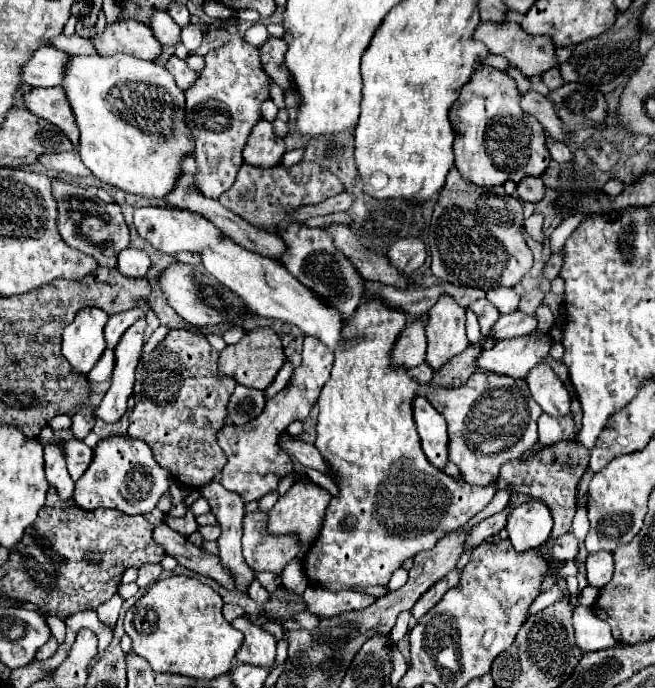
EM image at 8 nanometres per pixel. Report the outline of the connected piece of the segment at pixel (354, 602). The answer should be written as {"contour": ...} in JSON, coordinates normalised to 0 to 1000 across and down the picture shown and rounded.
{"contour":[[[467,855],[464,860],[464,875],[470,878],[470,887],[476,892],[489,892],[489,895],[513,895],[522,892],[528,887],[553,887],[565,878],[571,878],[568,863],[556,863],[556,860],[501,860],[495,855]]]}

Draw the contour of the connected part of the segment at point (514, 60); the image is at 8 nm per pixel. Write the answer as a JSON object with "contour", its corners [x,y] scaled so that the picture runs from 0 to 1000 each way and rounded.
{"contour":[[[733,32],[724,47],[724,58],[739,61],[751,78],[763,78],[763,81],[776,84],[776,90],[785,99],[791,99],[800,110],[824,110],[827,105],[852,96],[849,78],[846,78],[846,73],[849,73],[846,61],[834,52],[809,52],[785,32],[769,32],[769,35]]]}

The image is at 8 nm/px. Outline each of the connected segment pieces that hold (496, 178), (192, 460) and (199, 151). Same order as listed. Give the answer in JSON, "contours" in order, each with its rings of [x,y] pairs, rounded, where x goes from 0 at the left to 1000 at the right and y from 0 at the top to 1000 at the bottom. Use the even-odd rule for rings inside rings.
{"contours":[[[[751,96],[730,99],[718,119],[705,125],[699,145],[687,157],[687,177],[696,186],[693,241],[708,262],[730,270],[766,270],[773,262],[797,262],[800,256],[827,256],[840,238],[840,224],[831,212],[831,186],[815,169],[794,160],[794,134],[785,116]],[[766,172],[791,174],[794,183],[757,183]],[[812,183],[812,206],[794,209],[785,203],[797,186]]],[[[260,480],[253,491],[238,503],[235,512],[220,515],[208,535],[208,561],[205,578],[208,590],[198,599],[198,622],[195,634],[223,640],[226,648],[235,654],[235,666],[247,674],[269,701],[278,706],[305,709],[318,703],[327,689],[333,689],[345,674],[345,660],[330,645],[333,625],[342,619],[345,610],[345,587],[360,564],[360,552],[339,547],[330,535],[333,512],[318,500],[318,494],[305,483],[293,480]]],[[[351,55],[351,61],[318,73],[311,99],[302,102],[302,116],[284,131],[281,154],[302,241],[296,267],[308,285],[333,291],[333,285],[357,267],[360,250],[373,235],[369,215],[376,201],[400,172],[397,148],[403,142],[409,142],[409,119],[391,67],[376,64],[369,55]]]]}

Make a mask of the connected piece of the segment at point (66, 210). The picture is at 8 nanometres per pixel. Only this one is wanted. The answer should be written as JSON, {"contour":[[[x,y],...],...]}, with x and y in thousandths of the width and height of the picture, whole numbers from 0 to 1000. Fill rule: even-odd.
{"contour":[[[79,259],[79,279],[89,297],[89,314],[92,314],[89,337],[95,349],[122,366],[144,372],[153,381],[153,387],[174,390],[180,369],[198,355],[195,328],[189,323],[183,299],[147,288],[144,273],[134,273],[128,267],[98,265],[89,259]]]}

